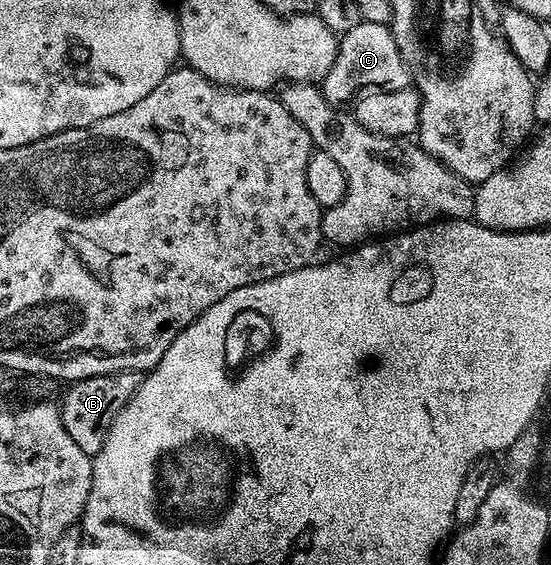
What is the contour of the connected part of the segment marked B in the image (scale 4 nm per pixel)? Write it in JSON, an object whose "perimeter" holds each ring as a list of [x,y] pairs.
{"perimeter":[[[136,371],[133,373],[110,373],[97,375],[89,379],[68,384],[67,394],[59,405],[59,414],[63,420],[65,431],[73,438],[73,443],[81,447],[81,451],[92,455],[99,453],[117,419],[117,415],[127,406],[129,399],[143,382],[144,374]]]}

